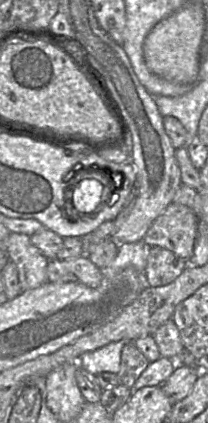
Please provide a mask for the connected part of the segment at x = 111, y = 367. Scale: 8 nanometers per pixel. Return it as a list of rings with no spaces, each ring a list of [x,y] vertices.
[[[133,341],[112,342],[95,351],[84,353],[78,359],[78,365],[94,375],[103,372],[117,374],[120,370],[121,351],[129,342]]]

